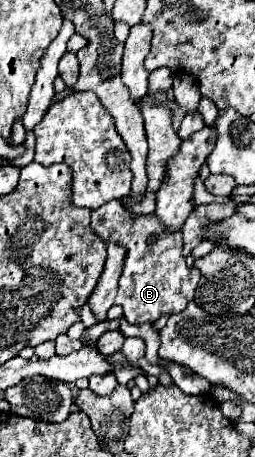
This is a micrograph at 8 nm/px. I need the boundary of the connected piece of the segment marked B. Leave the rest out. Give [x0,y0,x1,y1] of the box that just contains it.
[91,201,199,323]

